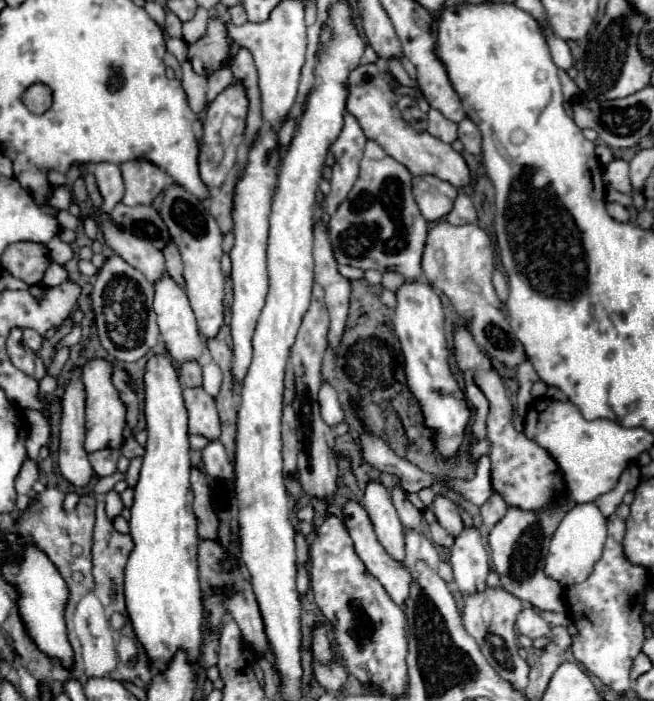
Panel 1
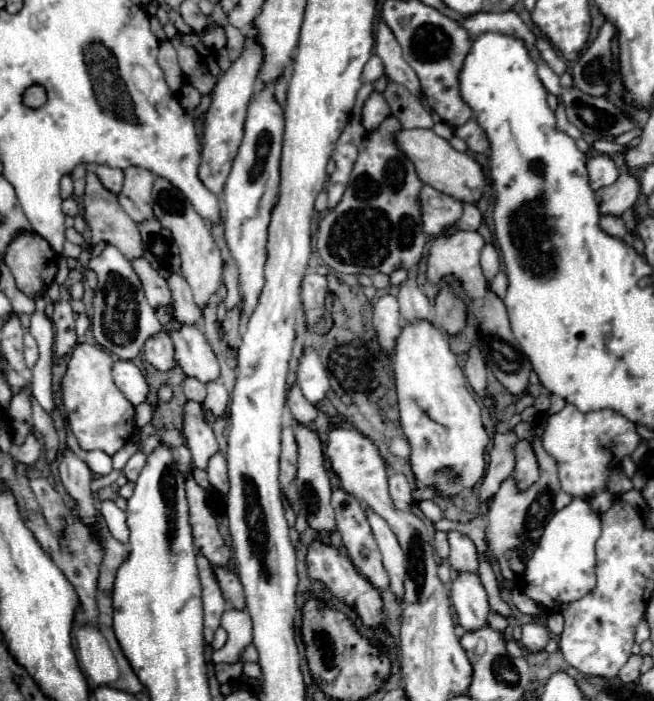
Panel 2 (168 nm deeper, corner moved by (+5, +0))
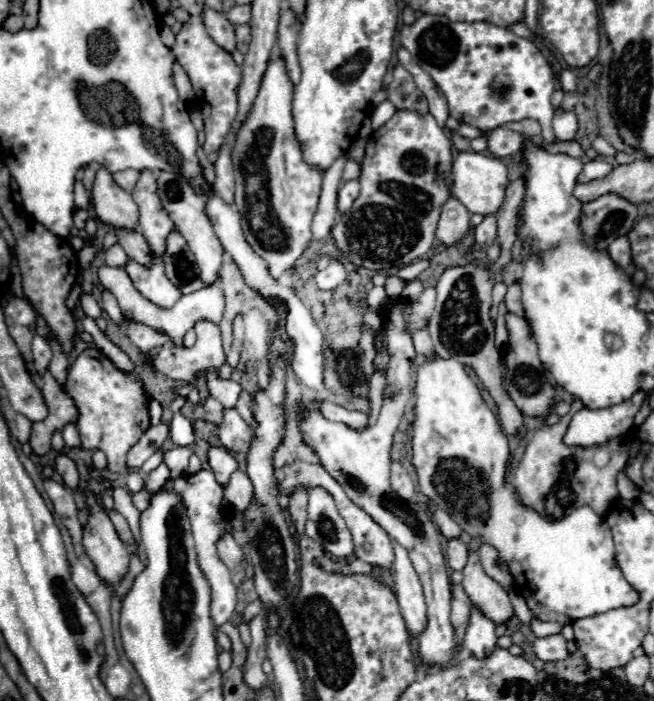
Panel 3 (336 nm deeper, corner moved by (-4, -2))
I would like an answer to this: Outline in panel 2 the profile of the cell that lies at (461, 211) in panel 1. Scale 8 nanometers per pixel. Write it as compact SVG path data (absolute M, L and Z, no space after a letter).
M465 203L463 205L463 217L455 223L455 227L461 229L461 231L477 231L479 225L481 225L481 219L483 219L481 211L475 205Z

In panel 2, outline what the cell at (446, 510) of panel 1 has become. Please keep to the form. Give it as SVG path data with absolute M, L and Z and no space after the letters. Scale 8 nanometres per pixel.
M457 531L449 533L449 543L451 543L451 555L449 555L449 565L457 573L477 573L479 569L479 555L473 545L473 541Z

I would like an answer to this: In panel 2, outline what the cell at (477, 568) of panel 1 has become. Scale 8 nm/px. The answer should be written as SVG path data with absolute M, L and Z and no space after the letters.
M459 573L451 587L451 603L457 611L459 625L465 631L475 631L487 625L489 603L481 579L473 573Z

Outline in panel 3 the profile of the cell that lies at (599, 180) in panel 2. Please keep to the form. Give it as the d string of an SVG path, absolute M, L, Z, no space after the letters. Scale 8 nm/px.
M604 159L588 161L588 163L584 165L584 171L580 173L578 183L586 183L586 181L592 181L592 179L604 179L610 171L612 171L612 165L606 163Z

